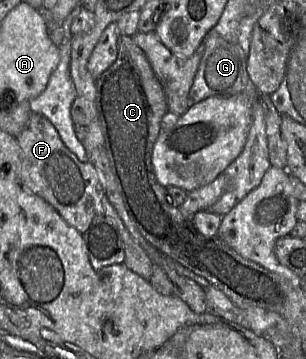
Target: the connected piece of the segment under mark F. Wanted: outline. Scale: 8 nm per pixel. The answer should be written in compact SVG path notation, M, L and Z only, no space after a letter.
M32 113L16 140L21 149L19 181L26 190L43 198L68 225L81 234L87 231L95 217L105 216L105 192L98 170L90 161L81 162L64 145L57 130L46 117Z

